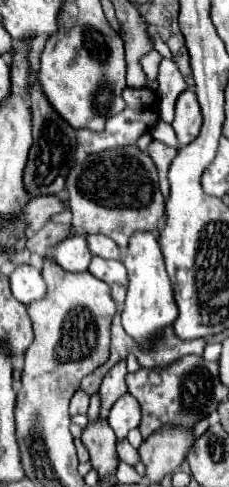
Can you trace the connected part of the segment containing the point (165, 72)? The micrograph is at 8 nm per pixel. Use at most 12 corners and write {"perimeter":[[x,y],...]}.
{"perimeter":[[161,58],[157,76],[159,118],[173,122],[177,96],[187,88],[177,66]]}

